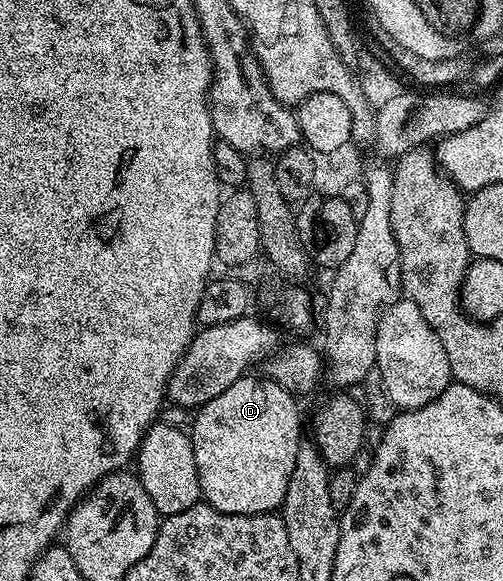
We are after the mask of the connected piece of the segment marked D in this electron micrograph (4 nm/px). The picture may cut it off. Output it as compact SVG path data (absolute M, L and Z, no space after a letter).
M246 373L241 376L239 381L235 381L235 385L227 385L227 389L223 389L223 393L219 393L219 397L211 397L211 401L207 401L199 408L196 414L194 414L197 416L193 419L191 438L193 448L195 449L195 465L199 473L201 499L204 502L209 503L223 513L235 513L236 515L268 515L276 512L284 504L287 485L291 481L291 473L295 469L295 457L299 453L299 449L303 446L303 439L301 439L301 411L297 408L297 403L298 400L295 396L287 389L279 386L275 381L264 377L256 379L253 373Z

